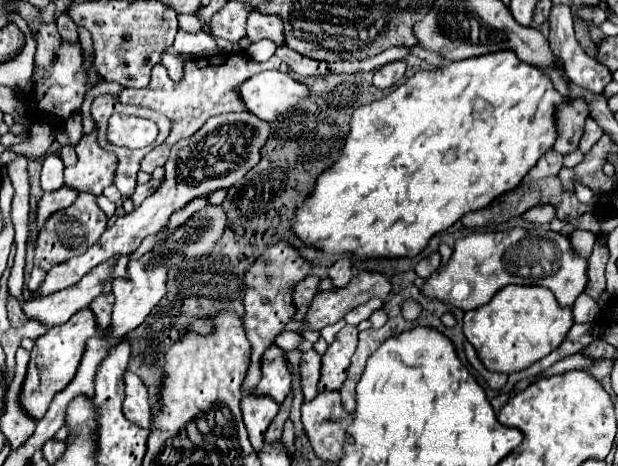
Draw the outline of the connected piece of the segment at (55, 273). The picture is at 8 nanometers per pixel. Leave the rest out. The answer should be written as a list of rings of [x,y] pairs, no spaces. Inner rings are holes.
[[[248,111],[226,113],[226,115],[216,115],[216,117],[208,119],[204,123],[204,127],[198,129],[192,137],[182,139],[172,147],[170,157],[164,165],[166,179],[160,185],[160,189],[154,195],[150,195],[136,211],[132,211],[124,217],[118,217],[116,223],[110,225],[102,233],[98,243],[92,245],[84,255],[78,255],[78,257],[72,257],[60,265],[54,265],[46,273],[40,287],[36,291],[32,291],[32,295],[46,297],[46,295],[62,291],[70,285],[76,285],[86,273],[90,273],[100,263],[134,253],[146,235],[162,231],[168,225],[170,215],[174,211],[186,207],[192,199],[212,193],[216,189],[230,189],[232,185],[236,185],[258,163],[260,149],[268,141],[268,137],[270,137],[270,125],[260,121],[258,117],[254,117]]]

